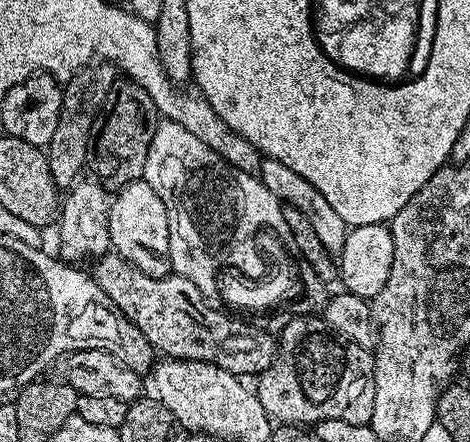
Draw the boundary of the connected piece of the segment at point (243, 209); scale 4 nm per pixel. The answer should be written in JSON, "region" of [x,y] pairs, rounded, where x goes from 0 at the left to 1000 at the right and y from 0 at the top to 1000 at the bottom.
{"region":[[[347,274],[336,281],[326,301],[323,324],[317,328],[302,403],[326,428],[326,437],[334,437],[334,446],[343,446],[343,455],[351,455],[351,473],[360,491],[360,577],[364,579],[366,615],[411,636],[411,645],[419,645],[419,654],[428,654],[432,679],[451,690],[457,690],[457,649],[449,640],[449,613],[457,613],[457,586],[449,586],[449,568],[432,568],[432,532],[500,532],[500,514],[551,514],[551,505],[577,505],[577,514],[602,514],[602,489],[596,484],[598,455],[581,437],[572,437],[572,428],[564,428],[564,419],[555,412],[551,398],[532,396],[513,382],[496,382],[496,373],[487,373],[487,364],[479,364],[462,346],[453,346],[453,337],[445,337],[445,328],[436,328],[436,319],[411,310],[411,301],[402,301],[402,292],[394,292],[394,283],[383,278]]]}

